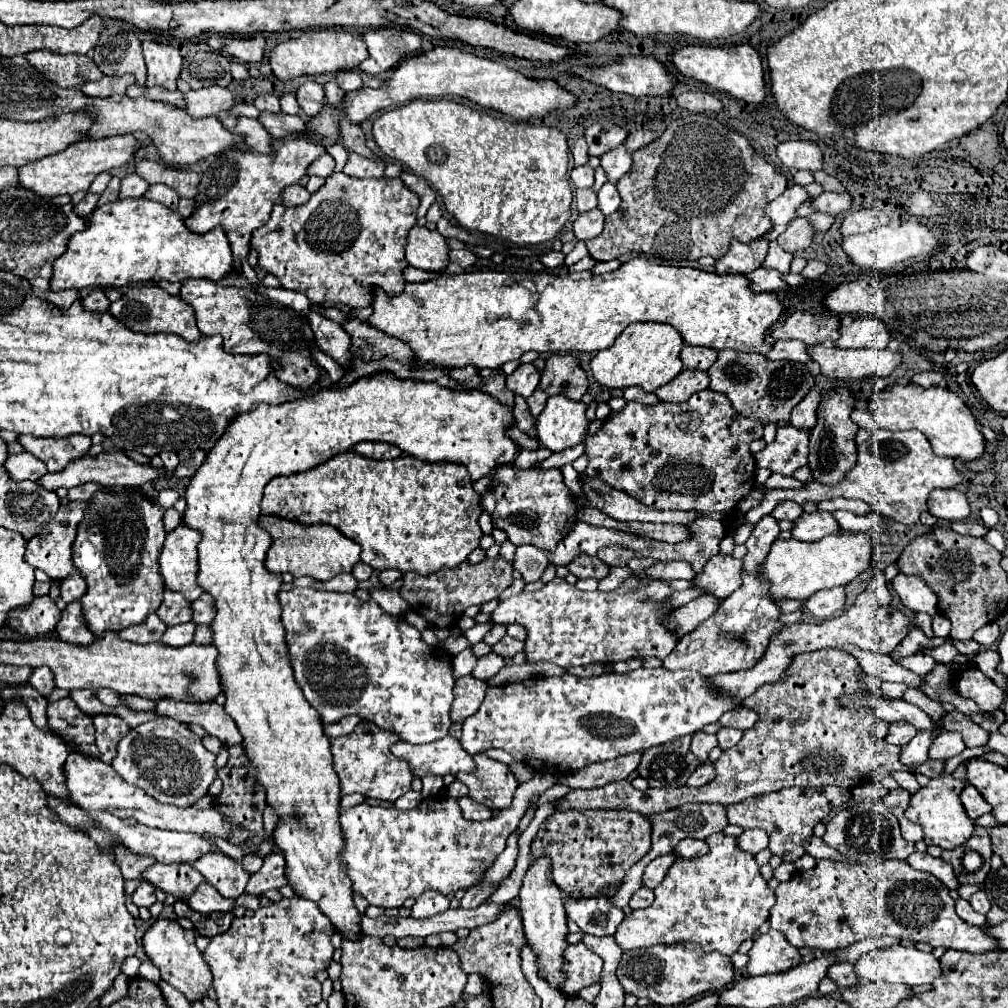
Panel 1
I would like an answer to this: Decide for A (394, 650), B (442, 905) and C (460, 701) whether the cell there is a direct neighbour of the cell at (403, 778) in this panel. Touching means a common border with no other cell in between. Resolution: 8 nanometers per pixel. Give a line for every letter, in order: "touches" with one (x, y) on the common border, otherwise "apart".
A: touches (382, 728)
B: apart
C: apart

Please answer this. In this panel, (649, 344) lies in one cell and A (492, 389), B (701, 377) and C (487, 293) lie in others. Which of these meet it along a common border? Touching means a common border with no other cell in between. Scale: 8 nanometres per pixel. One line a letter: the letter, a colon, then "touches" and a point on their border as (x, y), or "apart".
A: apart
B: touches (669, 380)
C: touches (644, 321)

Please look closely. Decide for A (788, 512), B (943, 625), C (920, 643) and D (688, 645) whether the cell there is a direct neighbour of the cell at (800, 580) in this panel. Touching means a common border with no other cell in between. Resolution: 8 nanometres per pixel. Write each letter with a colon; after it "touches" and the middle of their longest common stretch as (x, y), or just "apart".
A: apart
B: apart
C: apart
D: touches (765, 579)

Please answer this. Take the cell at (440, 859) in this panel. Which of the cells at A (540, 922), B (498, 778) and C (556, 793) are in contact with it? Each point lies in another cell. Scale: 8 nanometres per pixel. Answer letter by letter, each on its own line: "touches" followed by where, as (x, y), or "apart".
A: apart
B: touches (511, 800)
C: touches (548, 788)

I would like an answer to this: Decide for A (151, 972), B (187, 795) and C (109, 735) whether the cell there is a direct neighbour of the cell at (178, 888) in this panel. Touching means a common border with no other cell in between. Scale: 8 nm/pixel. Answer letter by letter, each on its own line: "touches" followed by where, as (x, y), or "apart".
A: apart
B: apart
C: apart

